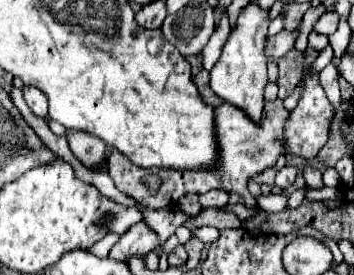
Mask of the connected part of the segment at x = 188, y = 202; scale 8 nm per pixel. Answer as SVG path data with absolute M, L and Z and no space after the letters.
M186 195L184 199L180 199L178 207L180 207L186 215L190 215L190 217L194 217L194 215L198 215L198 213L202 211L202 207L200 207L196 195Z

